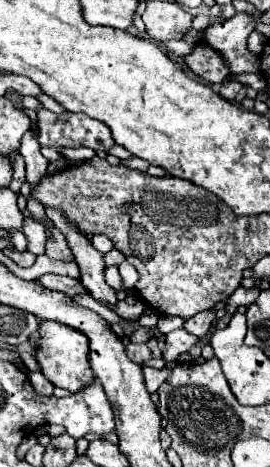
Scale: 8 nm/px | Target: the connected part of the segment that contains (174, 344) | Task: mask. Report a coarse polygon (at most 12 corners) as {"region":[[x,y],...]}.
{"region":[[183,328],[165,336],[163,360],[175,362],[179,354],[197,344]]}

